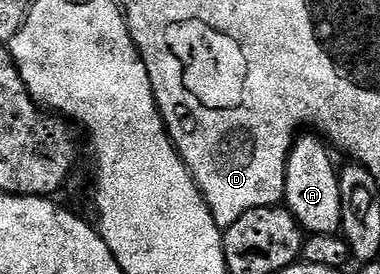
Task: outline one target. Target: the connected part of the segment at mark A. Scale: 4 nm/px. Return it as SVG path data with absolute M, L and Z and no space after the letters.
M316 133L301 134L288 154L284 203L308 235L335 235L342 225L340 173L337 164L332 164L331 154L329 144Z

